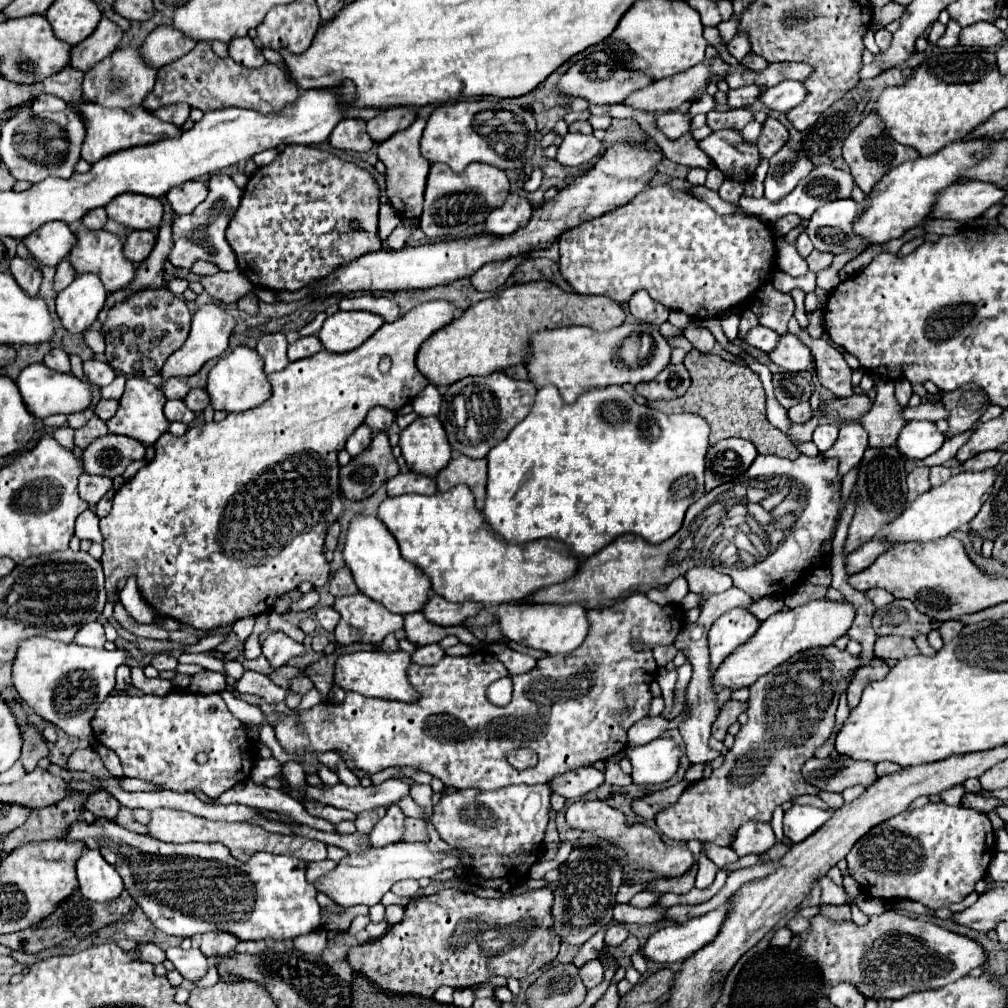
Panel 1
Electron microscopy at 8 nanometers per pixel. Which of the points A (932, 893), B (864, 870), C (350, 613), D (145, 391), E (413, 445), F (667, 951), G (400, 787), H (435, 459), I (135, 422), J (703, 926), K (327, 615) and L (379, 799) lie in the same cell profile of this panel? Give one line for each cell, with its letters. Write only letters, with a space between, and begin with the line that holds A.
A B
C
D I
E H
F J
G L
K

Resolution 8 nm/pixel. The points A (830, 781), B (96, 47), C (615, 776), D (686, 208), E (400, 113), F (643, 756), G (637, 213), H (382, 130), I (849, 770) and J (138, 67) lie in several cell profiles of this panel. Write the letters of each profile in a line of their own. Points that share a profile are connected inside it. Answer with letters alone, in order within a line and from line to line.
A I
B
C
D G
E H
F
J

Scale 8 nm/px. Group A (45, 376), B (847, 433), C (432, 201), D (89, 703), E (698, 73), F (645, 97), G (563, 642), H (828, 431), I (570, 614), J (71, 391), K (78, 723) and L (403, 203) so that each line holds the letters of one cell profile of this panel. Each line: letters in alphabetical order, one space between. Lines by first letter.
A J
B
C
D K
E F
G I
H
L

